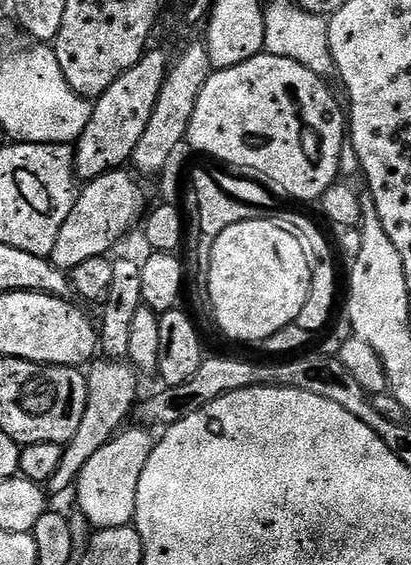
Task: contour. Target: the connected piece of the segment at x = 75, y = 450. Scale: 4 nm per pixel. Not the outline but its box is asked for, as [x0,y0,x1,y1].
[47,357,139,496]

